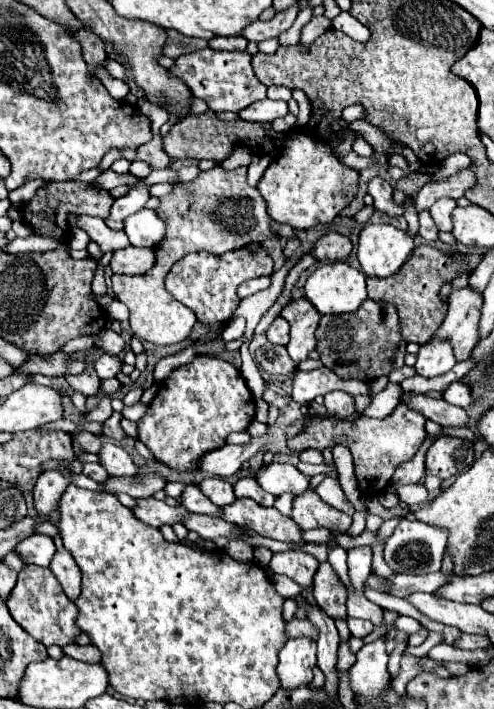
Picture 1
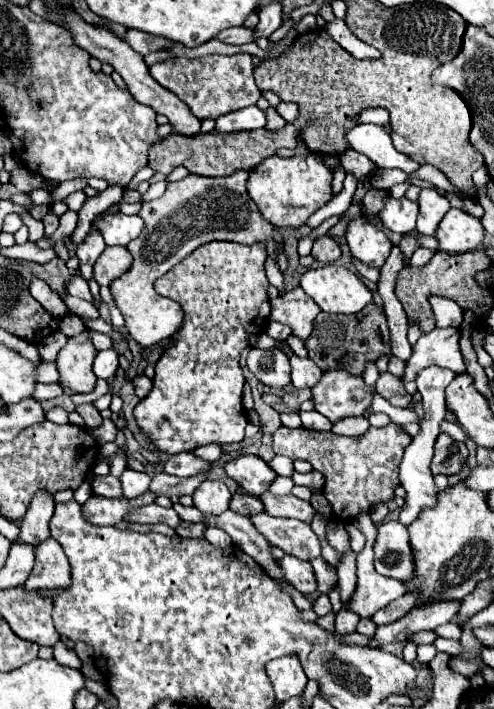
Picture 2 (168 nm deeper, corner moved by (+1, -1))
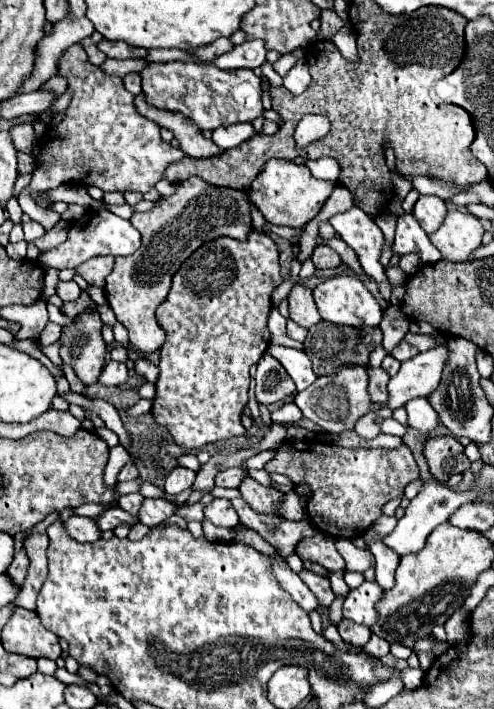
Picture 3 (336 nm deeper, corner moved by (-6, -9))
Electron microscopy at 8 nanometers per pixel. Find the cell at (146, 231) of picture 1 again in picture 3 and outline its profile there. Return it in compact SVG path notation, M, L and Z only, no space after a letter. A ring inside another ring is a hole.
M87 211L81 219L73 221L69 225L69 235L67 235L67 241L53 247L53 249L47 249L39 255L37 263L41 263L41 267L45 269L75 269L79 263L85 263L87 259L91 257L97 257L97 255L131 255L133 251L139 249L139 243L141 243L141 235L139 231L127 221L127 219L121 219L109 211Z

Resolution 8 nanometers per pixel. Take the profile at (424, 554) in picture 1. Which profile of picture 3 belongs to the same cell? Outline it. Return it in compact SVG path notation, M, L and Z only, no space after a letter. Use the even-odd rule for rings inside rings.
M369 541L369 551L375 555L375 581L381 589L391 589L395 583L395 567L399 565L399 555L387 551L381 541Z

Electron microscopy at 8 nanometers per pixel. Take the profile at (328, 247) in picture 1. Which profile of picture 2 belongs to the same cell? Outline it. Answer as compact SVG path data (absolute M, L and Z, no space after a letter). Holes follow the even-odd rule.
M324 235L324 237L318 237L318 239L314 241L312 257L314 257L318 263L334 263L340 255L342 255L340 245L338 245L332 237Z

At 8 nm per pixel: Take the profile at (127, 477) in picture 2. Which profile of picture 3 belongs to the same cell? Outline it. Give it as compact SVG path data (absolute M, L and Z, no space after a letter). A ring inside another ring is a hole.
M145 499L139 521L143 521L147 527L159 527L163 521L167 521L171 515L175 515L175 505L167 499Z

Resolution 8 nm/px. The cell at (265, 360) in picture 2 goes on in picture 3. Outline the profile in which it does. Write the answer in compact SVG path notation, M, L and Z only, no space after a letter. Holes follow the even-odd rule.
M265 353L257 363L255 381L257 381L255 395L259 405L279 403L295 393L295 383L287 379L287 371L283 371L283 365L277 359L273 359L269 353Z

